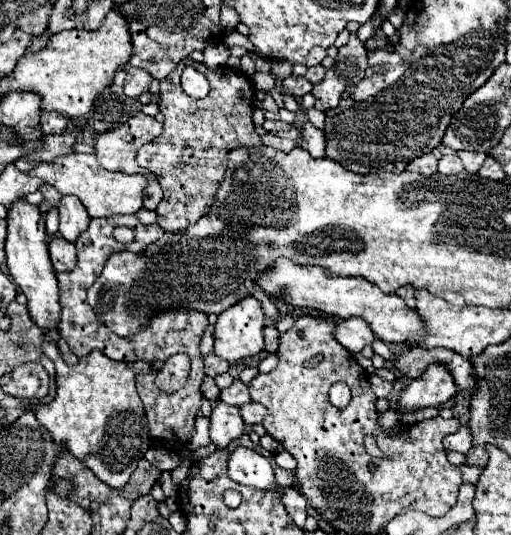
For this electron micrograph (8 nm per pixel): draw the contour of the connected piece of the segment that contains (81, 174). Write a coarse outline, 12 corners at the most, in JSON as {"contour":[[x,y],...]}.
{"contour":[[80,153],[30,173],[76,195],[90,217],[136,215],[144,175]]}

